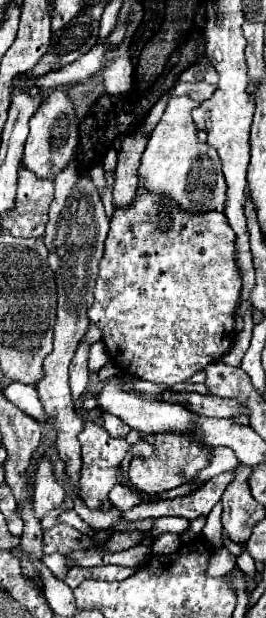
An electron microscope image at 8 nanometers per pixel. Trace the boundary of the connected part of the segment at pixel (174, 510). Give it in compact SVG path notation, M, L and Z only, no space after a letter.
M221 473L213 479L209 479L201 489L175 497L175 499L165 499L165 501L155 501L155 503L139 503L137 507L129 511L121 511L123 519L127 521L137 521L137 519L157 519L165 515L177 515L185 519L195 519L195 517L207 517L207 513L219 503L221 493L233 479L233 473Z

